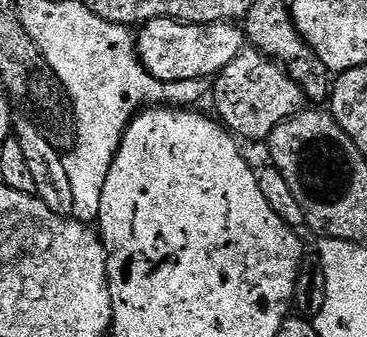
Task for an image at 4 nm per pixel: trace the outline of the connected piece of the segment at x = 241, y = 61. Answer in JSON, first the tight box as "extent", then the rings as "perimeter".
{"extent":[210,47,306,143],"perimeter":[[[251,47],[244,48],[232,63],[216,74],[210,85],[210,97],[211,93],[212,101],[216,104],[215,116],[222,122],[224,128],[237,138],[245,137],[248,141],[260,141],[260,143],[267,142],[268,137],[287,117],[295,116],[306,105],[304,93],[296,83],[289,79],[284,68]]]}

